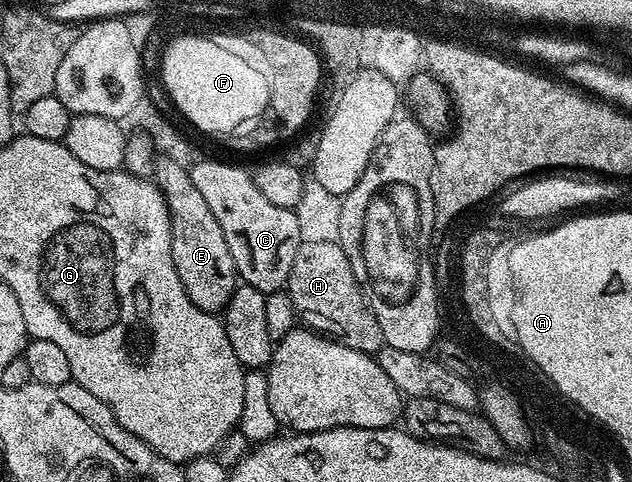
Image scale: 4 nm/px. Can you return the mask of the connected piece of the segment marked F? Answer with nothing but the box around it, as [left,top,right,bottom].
[161,35,266,135]

